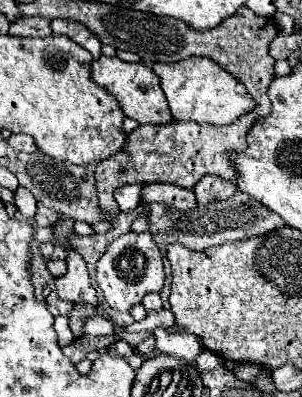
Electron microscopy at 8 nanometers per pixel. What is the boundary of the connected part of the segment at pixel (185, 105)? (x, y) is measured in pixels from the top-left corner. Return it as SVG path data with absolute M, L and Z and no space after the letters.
M189 57L177 63L155 63L153 71L161 79L161 89L169 101L171 115L177 121L195 121L199 125L231 125L255 105L237 79L233 79L225 69L217 67L215 61L205 57Z

